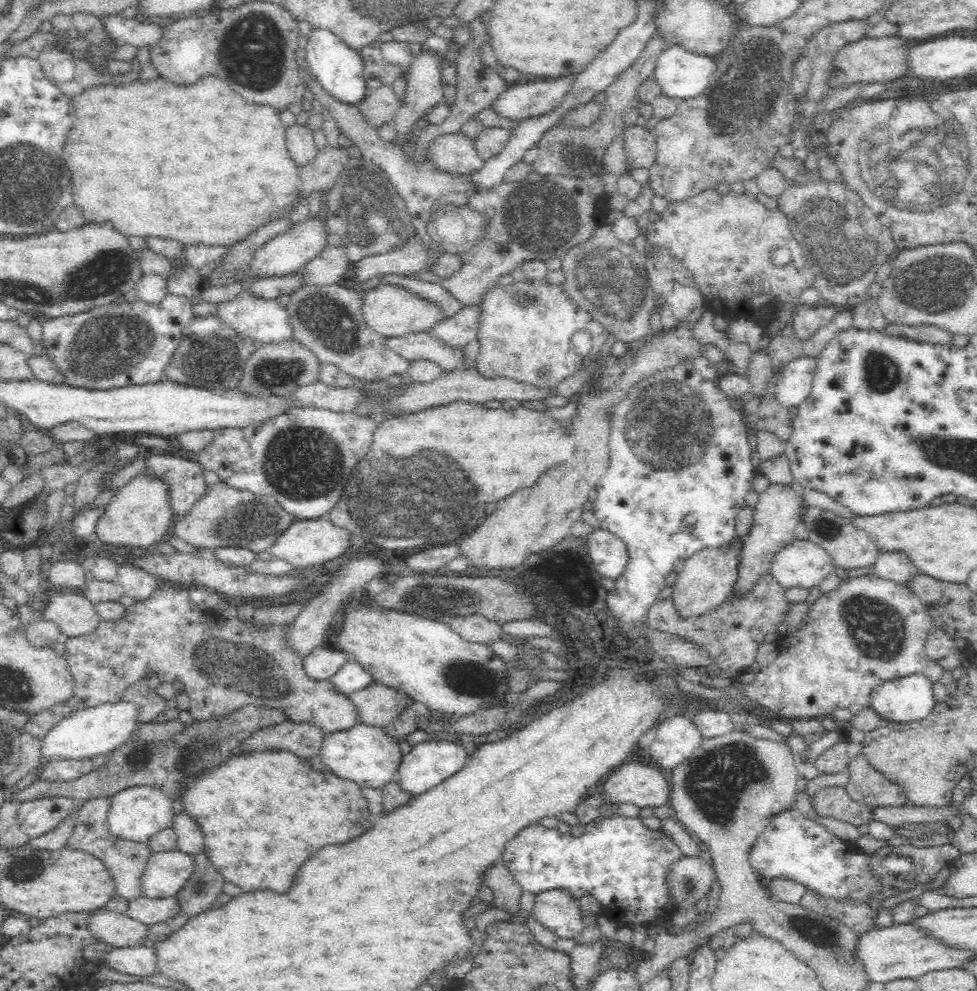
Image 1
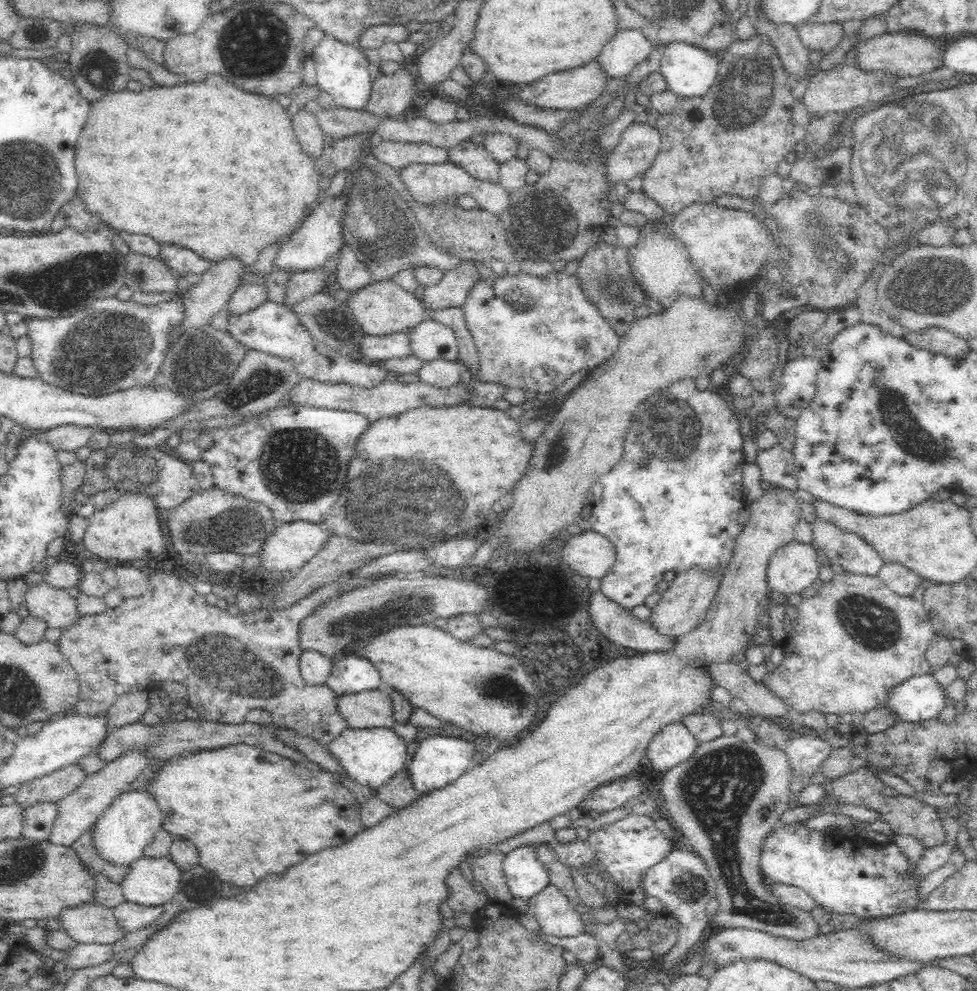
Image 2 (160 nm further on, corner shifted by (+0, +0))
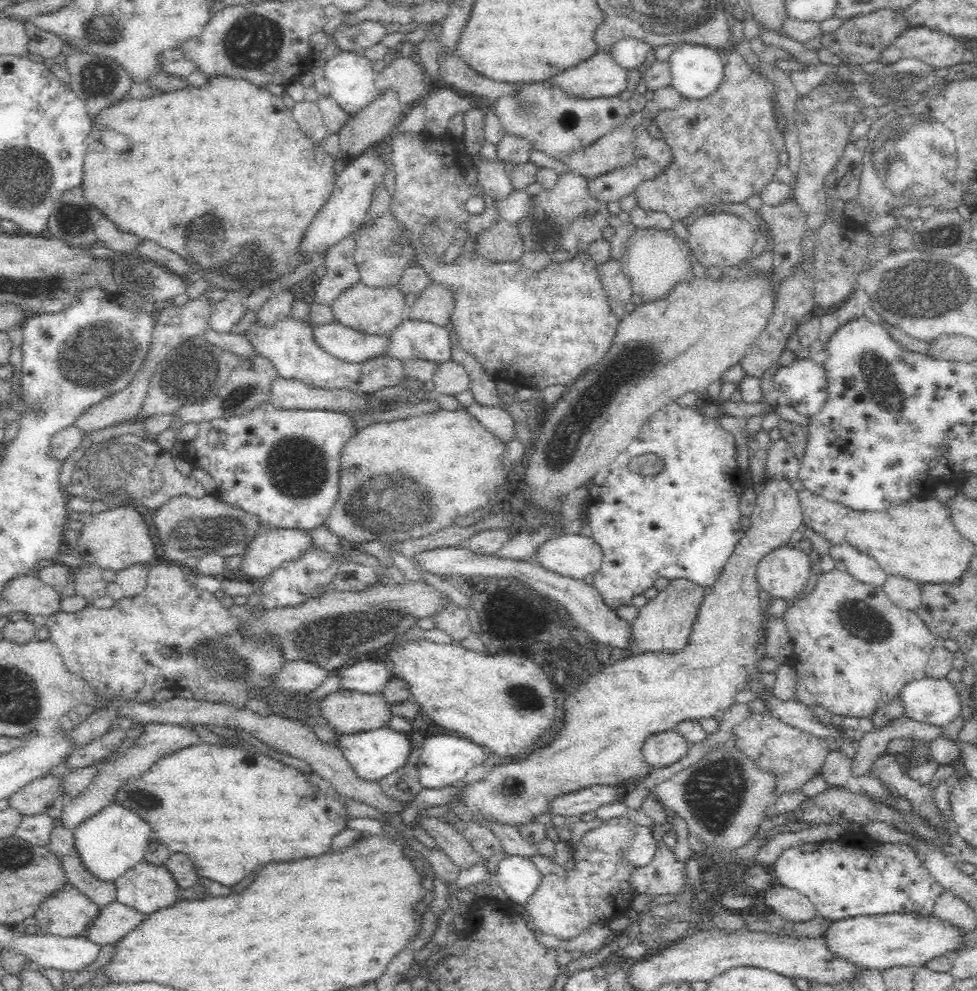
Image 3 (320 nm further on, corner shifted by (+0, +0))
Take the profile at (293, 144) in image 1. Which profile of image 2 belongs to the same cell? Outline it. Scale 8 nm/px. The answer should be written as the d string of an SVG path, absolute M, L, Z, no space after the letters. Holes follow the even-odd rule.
M301 108L300 112L292 117L291 122L302 153L312 159L318 159L325 146L325 136L320 129L315 114Z

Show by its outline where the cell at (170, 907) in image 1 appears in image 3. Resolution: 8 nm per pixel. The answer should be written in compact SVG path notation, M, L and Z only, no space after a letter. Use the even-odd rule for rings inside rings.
M116 900L101 908L98 918L90 926L85 938L100 945L118 943L134 928L138 928L138 924L148 920L150 915Z

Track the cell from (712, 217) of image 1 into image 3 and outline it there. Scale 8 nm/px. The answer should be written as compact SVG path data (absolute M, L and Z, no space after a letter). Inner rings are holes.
M718 212L718 214L703 214L696 216L692 224L688 224L688 247L691 254L700 262L700 266L732 267L742 266L751 256L756 244L754 226L745 216L737 216L730 212Z

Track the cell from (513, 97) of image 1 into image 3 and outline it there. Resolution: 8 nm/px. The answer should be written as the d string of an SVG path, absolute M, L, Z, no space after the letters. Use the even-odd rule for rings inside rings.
M599 51L542 83L547 88L555 87L566 97L591 100L619 97L628 89L628 76L606 51Z

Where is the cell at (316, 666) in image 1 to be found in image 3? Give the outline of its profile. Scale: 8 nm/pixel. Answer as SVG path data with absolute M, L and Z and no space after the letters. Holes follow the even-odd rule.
M311 660L288 661L286 666L278 672L278 687L284 687L288 691L313 692L330 673L331 671L324 665L316 664Z

